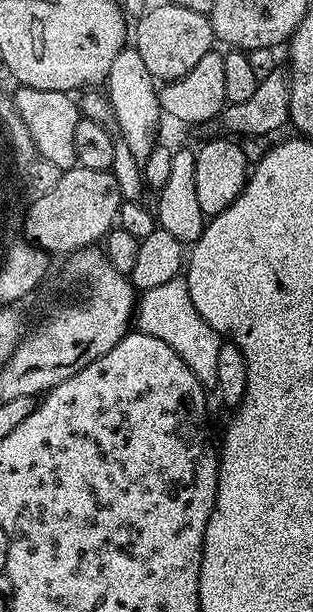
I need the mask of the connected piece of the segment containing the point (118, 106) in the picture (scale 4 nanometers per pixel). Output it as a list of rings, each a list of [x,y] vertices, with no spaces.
[[[127,46],[120,51],[115,59],[113,65],[110,66],[109,74],[105,81],[105,90],[109,99],[109,104],[113,112],[114,125],[118,126],[121,142],[129,147],[133,158],[140,164],[149,158],[149,154],[157,146],[157,132],[159,130],[159,120],[162,121],[162,108],[159,104],[159,93],[157,87],[157,81],[152,76],[148,69],[146,69],[145,62],[142,61],[142,57],[139,51],[135,50],[134,47]]]

